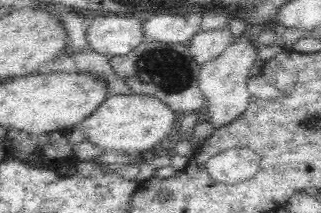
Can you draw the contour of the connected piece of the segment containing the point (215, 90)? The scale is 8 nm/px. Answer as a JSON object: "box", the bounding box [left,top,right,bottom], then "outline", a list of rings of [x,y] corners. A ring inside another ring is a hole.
{"box":[198,35,258,128],"outline":[[[240,35],[220,56],[201,64],[198,82],[205,98],[203,113],[214,128],[230,124],[246,110],[252,97],[247,87],[248,76],[256,60],[257,50],[258,47],[248,36]]]}

